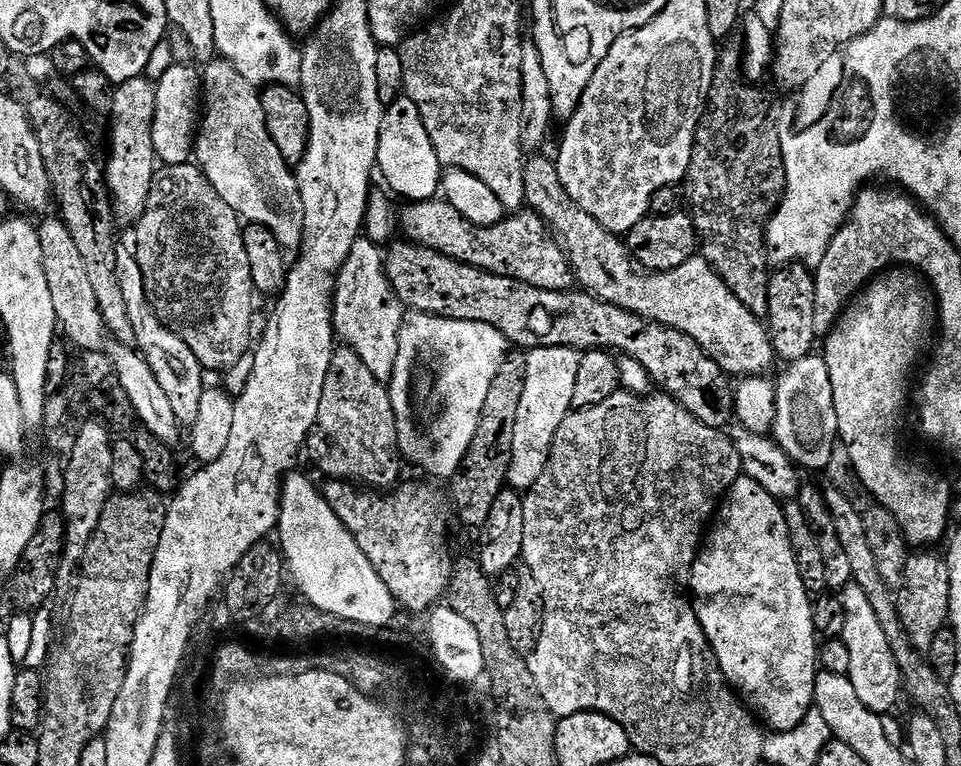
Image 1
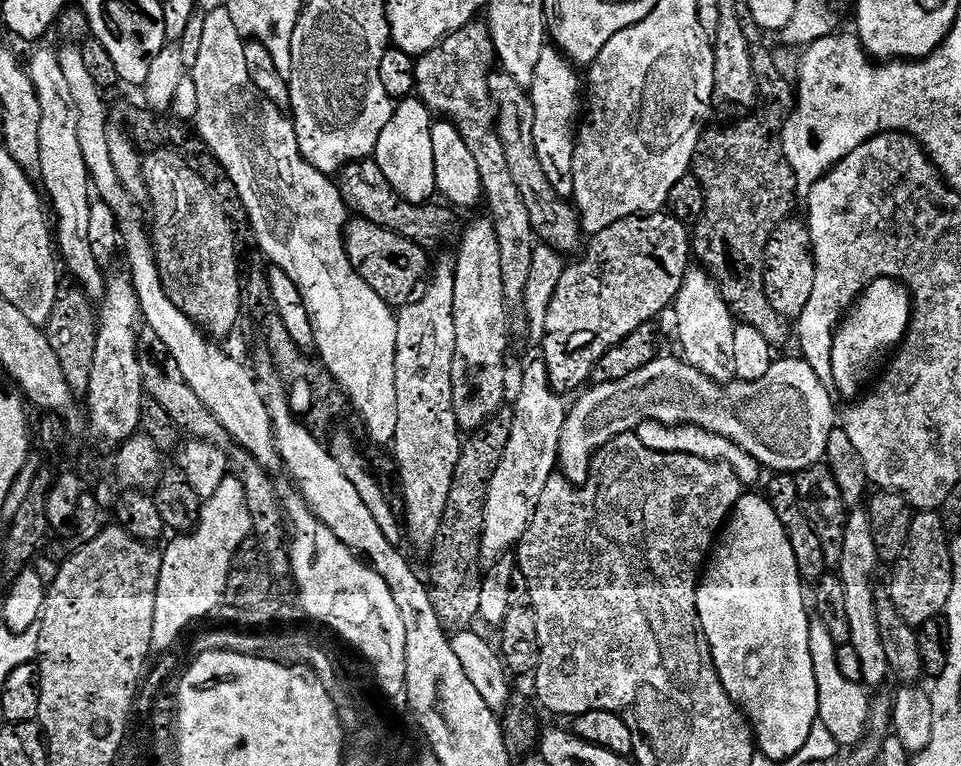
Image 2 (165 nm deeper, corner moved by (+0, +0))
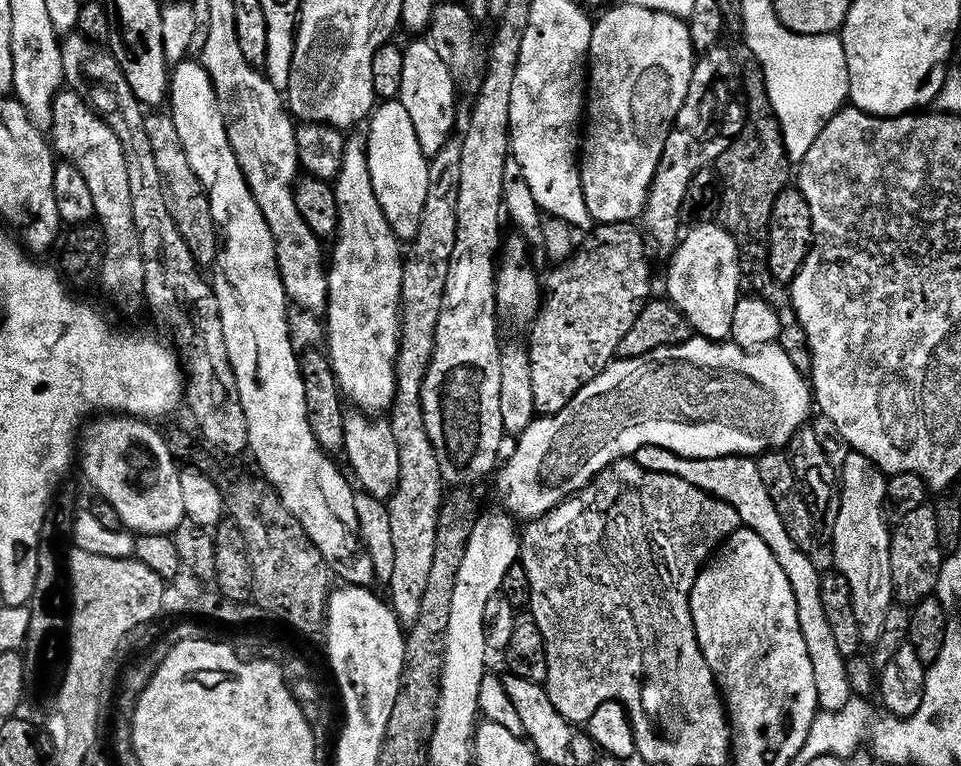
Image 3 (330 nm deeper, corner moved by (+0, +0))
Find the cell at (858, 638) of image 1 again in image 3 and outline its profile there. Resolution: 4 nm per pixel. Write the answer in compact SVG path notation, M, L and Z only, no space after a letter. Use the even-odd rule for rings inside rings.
M851 451L838 479L841 483L840 509L830 537L832 552L836 555L834 568L844 575L846 582L850 582L854 615L858 617L858 634L862 634L862 645L871 646L878 642L885 629L886 614L894 605L890 570L892 534L886 519L889 477L874 466L870 458Z

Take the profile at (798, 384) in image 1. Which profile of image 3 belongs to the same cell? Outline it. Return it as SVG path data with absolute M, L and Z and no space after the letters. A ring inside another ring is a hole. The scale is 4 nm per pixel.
M693 338L685 344L679 344L676 348L659 348L642 358L634 358L633 360L617 359L609 364L608 369L601 376L594 378L594 382L590 382L581 392L576 393L575 398L561 412L553 416L540 416L533 420L532 425L515 441L516 449L513 450L508 465L506 465L506 460L503 467L499 469L500 488L504 491L509 506L513 508L511 511L521 521L524 519L524 522L531 522L557 508L563 500L569 500L576 493L582 491L586 485L592 483L592 480L598 474L602 474L602 470L606 470L614 462L635 457L636 452L643 448L665 448L687 460L723 460L725 456L759 458L766 452L787 449L788 443L796 436L797 432L809 423L813 412L814 389L806 377L798 370L798 366L794 366L794 362L790 362L786 350L782 350L779 343L768 344L765 348L749 350L739 348L731 342Z

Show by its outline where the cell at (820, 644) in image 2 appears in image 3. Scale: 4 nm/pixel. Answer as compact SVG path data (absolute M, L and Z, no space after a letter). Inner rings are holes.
M643 448L636 452L634 459L646 470L677 476L698 486L703 492L717 496L722 502L732 504L734 510L738 510L741 525L754 530L754 534L758 534L762 542L774 550L778 566L782 566L782 570L786 570L786 578L790 578L794 602L798 602L798 626L802 626L802 638L806 638L806 650L810 650L814 686L818 686L818 705L825 712L842 710L842 706L854 697L850 690L850 678L846 678L848 661L834 643L830 621L826 619L826 610L822 607L821 569L816 569L815 562L808 557L809 553L797 546L790 534L786 534L786 526L782 526L782 518L778 518L778 510L762 482L762 474L758 474L756 460L743 456L725 456L723 460L687 460L665 448Z

